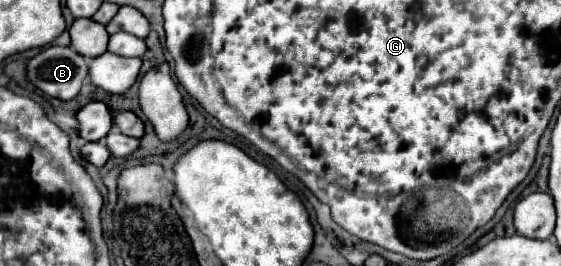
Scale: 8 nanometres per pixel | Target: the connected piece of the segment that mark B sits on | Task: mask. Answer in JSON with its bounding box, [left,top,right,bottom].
[27,46,89,100]

